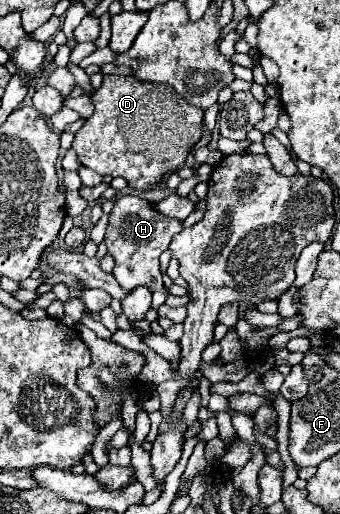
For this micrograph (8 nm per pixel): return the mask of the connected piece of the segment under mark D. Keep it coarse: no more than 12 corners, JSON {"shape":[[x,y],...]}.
{"shape":[[104,76],[72,148],[156,188],[204,134],[170,84]]}

